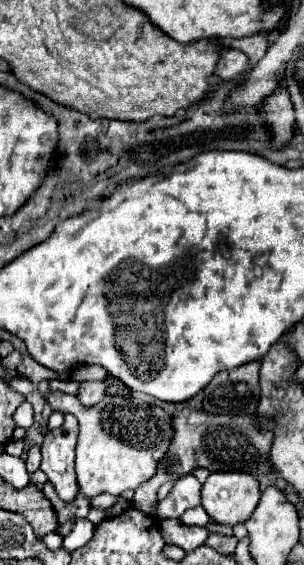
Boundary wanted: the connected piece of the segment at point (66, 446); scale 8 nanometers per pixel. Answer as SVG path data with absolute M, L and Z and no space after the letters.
M65 414L65 424L45 434L41 454L41 470L55 486L61 500L73 500L77 496L75 484L75 444L77 444L77 420L73 414Z

